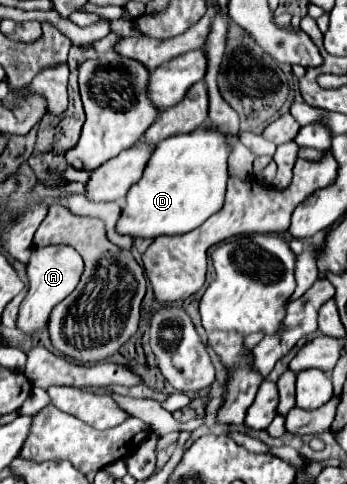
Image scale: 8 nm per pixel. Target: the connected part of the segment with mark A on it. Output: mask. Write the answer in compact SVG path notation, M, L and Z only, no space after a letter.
M52 244L52 246L44 246L44 248L34 248L32 258L26 268L28 268L30 288L20 306L18 328L22 332L34 332L38 328L46 328L52 308L56 304L60 304L68 294L72 294L72 290L78 286L78 280L84 270L84 260L72 246Z

